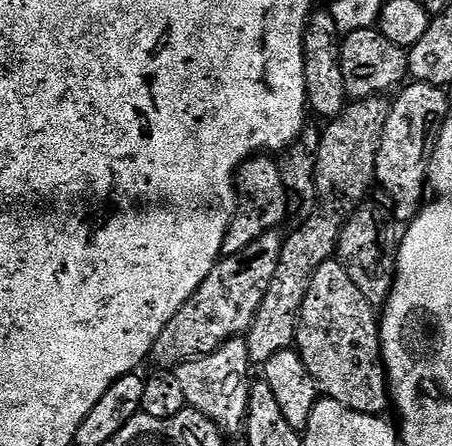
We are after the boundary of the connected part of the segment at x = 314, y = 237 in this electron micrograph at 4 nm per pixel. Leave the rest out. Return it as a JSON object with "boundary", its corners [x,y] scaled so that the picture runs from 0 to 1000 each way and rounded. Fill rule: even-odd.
{"boundary":[[[845,211],[821,213],[814,222],[790,222],[777,229],[770,229],[768,242],[757,249],[746,265],[730,269],[721,278],[723,287],[712,287],[708,307],[706,307],[706,341],[701,343],[701,352],[697,354],[697,424],[704,437],[704,475],[690,484],[688,491],[673,498],[668,507],[662,511],[664,518],[653,518],[642,529],[639,525],[626,538],[626,556],[622,558],[622,585],[613,594],[613,612],[604,612],[604,630],[595,637],[595,657],[586,657],[586,675],[577,675],[577,693],[569,693],[569,711],[560,720],[560,729],[549,738],[546,749],[542,753],[546,765],[546,780],[551,783],[551,800],[555,803],[558,816],[577,818],[586,809],[595,809],[595,800],[604,800],[604,791],[617,791],[622,787],[633,787],[637,780],[650,771],[653,749],[657,747],[657,738],[662,735],[662,695],[666,693],[666,684],[675,675],[675,657],[684,648],[684,639],[688,637],[688,623],[692,621],[692,612],[701,612],[701,603],[712,590],[735,578],[743,570],[750,534],[754,531],[754,522],[759,520],[761,504],[768,502],[768,493],[777,489],[777,480],[781,480],[788,469],[792,469],[796,455],[805,453],[814,444],[816,430],[812,426],[819,424],[821,410],[832,408],[830,397],[830,372],[834,370],[834,343],[843,334],[843,307],[847,305],[847,291],[852,289],[852,271],[861,271],[861,253],[865,251],[865,231],[858,229]]]}

